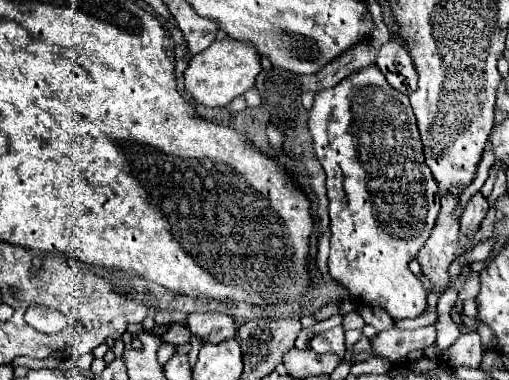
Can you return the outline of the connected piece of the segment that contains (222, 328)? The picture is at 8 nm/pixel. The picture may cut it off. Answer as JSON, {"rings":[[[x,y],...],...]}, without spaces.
{"rings":[[[195,312],[195,314],[189,314],[185,326],[189,328],[191,334],[199,336],[203,342],[213,342],[213,344],[235,338],[235,334],[237,334],[235,316],[221,314],[221,312]]]}

